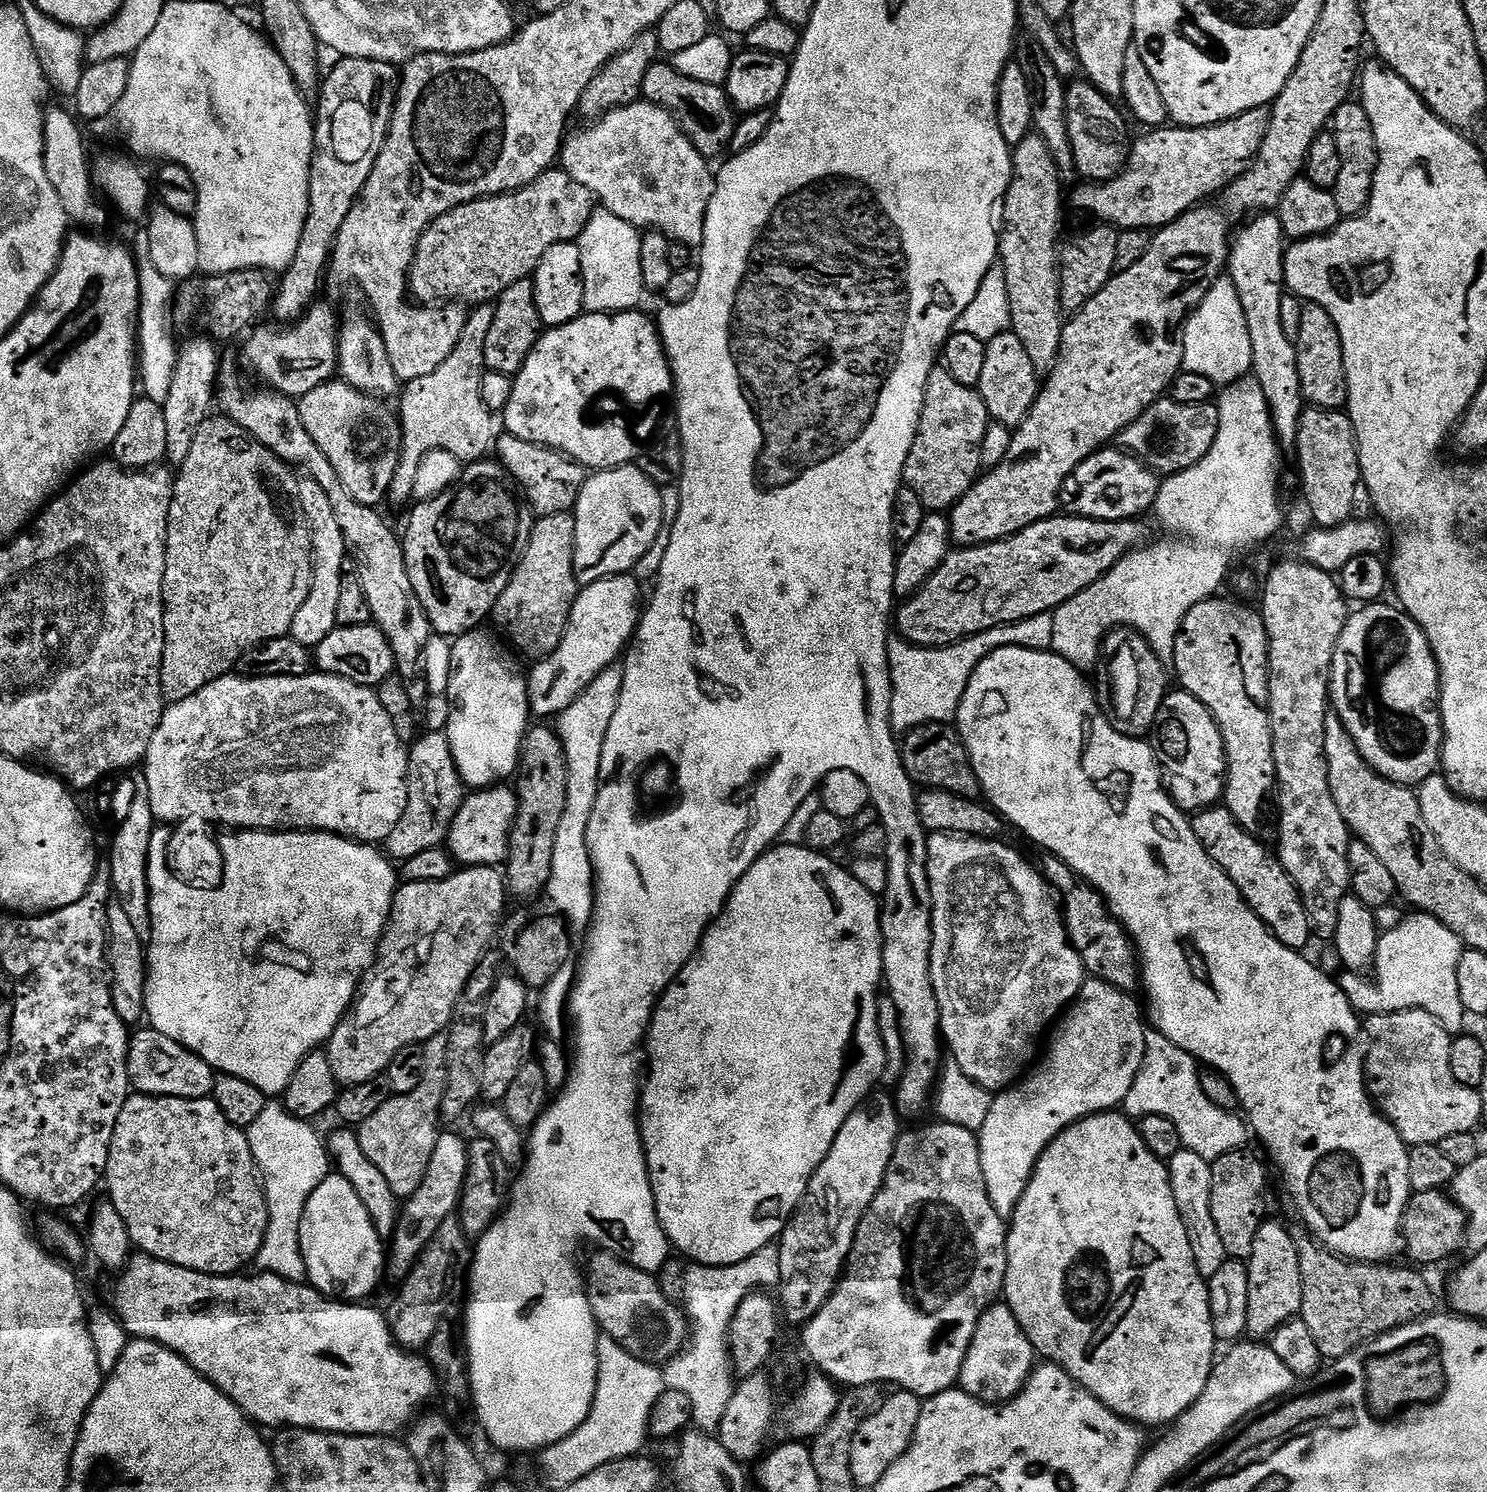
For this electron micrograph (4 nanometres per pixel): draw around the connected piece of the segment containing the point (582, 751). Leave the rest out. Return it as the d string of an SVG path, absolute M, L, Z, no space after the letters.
M611 664L565 712L554 720L554 731L564 747L564 757L568 767L566 778L566 810L554 838L554 862L548 879L546 896L552 899L565 921L591 921L594 907L594 873L592 859L588 853L586 830L590 826L590 814L600 789L600 767L602 766L602 742L606 742L606 730L614 718L618 698L622 694L624 665Z

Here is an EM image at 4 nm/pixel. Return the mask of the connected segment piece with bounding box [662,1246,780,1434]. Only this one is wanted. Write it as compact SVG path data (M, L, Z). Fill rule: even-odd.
M769 1246L750 1254L737 1264L725 1268L705 1268L692 1266L684 1273L683 1303L686 1305L686 1315L690 1321L690 1343L681 1351L680 1355L663 1365L664 1386L667 1390L678 1390L686 1394L692 1403L692 1424L699 1431L709 1434L715 1433L722 1422L722 1414L726 1414L726 1406L730 1406L730 1398L734 1391L734 1372L730 1367L728 1355L728 1327L742 1298L757 1290L768 1290L780 1283L780 1249Z

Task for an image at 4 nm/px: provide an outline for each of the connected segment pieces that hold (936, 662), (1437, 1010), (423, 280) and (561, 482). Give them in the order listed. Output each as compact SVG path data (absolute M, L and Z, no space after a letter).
M1043 612L1000 628L991 628L977 636L967 636L957 644L944 648L920 648L903 638L888 641L888 669L892 675L892 731L907 734L925 724L948 724L966 694L966 686L974 670L994 650L1018 646L1030 650L1049 651L1054 642L1052 612Z
M1412 914L1409 920L1401 922L1397 928L1385 931L1376 943L1376 988L1371 988L1364 980L1356 977L1352 970L1345 971L1344 977L1339 977L1338 983L1346 998L1353 1006L1364 1003L1365 1013L1383 1014L1385 1012L1409 1012L1411 1008L1420 1008L1428 1012L1444 1028L1445 1033L1460 1034L1465 1031L1464 1019L1466 1013L1462 1006L1462 998L1458 994L1458 962L1462 951L1462 941L1435 916L1427 914Z
M556 166L543 172L525 188L506 192L503 196L485 196L483 200L471 200L452 208L439 216L422 234L412 267L408 269L408 291L413 297L416 295L415 299L424 306L436 306L448 301L459 302L464 306L479 306L495 301L497 296L514 286L514 282L529 279L536 271L542 254L546 254L550 246L579 241L593 211L592 192L586 190L586 186L574 182L568 172Z
M507 434L495 437L494 452L497 452L495 455L501 467L515 480L527 507L537 517L572 512L575 509L576 499L586 479L586 469L581 464L569 460L552 448L543 448L534 442L522 442L522 438L514 438Z

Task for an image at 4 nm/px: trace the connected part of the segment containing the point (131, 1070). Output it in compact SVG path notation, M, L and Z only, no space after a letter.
M145 1030L131 1037L128 1045L128 1082L139 1095L169 1096L187 1100L211 1097L217 1073L196 1052L166 1038L166 1034Z

